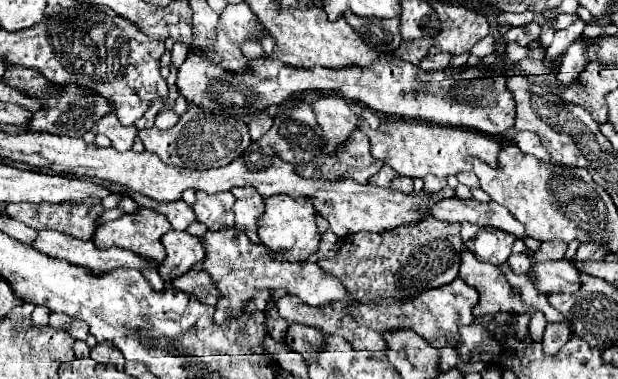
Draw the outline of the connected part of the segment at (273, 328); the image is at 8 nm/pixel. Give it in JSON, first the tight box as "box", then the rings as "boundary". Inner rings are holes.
{"box":[266,305,288,343],"boundary":[[[270,305],[266,309],[266,331],[270,337],[274,337],[278,343],[284,343],[284,333],[288,329],[288,321],[280,319],[280,315],[276,313],[276,307]]]}

